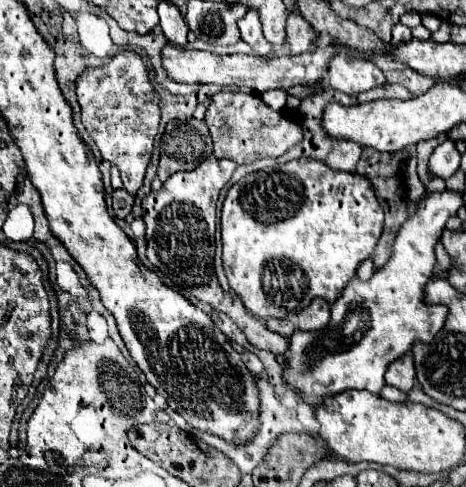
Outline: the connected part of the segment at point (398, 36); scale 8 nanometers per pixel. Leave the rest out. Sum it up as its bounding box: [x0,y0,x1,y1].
[391,22,412,44]

